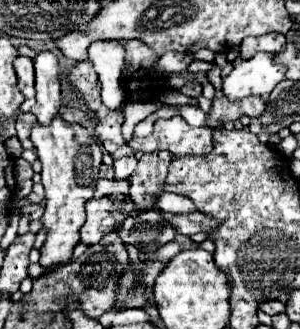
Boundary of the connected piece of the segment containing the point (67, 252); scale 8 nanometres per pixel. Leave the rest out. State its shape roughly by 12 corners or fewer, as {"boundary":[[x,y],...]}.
{"boundary":[[59,115],[35,125],[47,239],[39,265],[69,263],[103,147]]}

